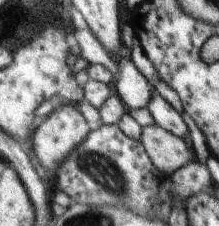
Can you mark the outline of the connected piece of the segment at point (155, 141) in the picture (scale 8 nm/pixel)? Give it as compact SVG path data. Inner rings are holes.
M154 123L141 126L139 142L158 172L170 175L195 156L181 137L172 135Z

